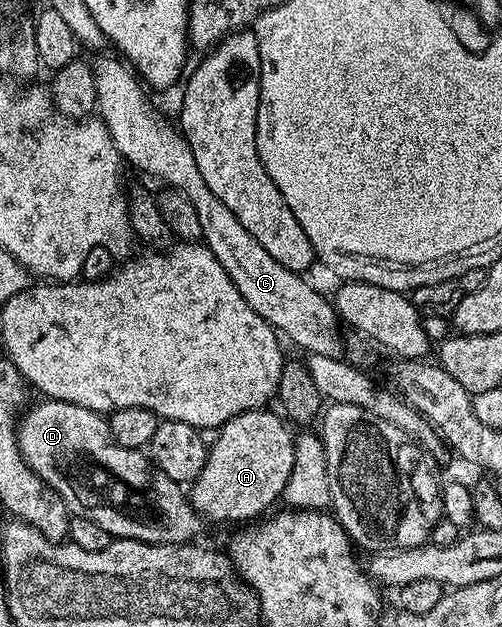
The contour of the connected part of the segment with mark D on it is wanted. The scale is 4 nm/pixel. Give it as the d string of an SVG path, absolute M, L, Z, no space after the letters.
M42 400L39 406L32 406L18 423L18 447L26 463L62 497L71 515L96 520L114 540L131 538L152 544L190 544L197 539L194 537L201 532L204 522L190 503L187 491L155 466L149 453L116 444L110 435L109 421L99 411L53 400Z

